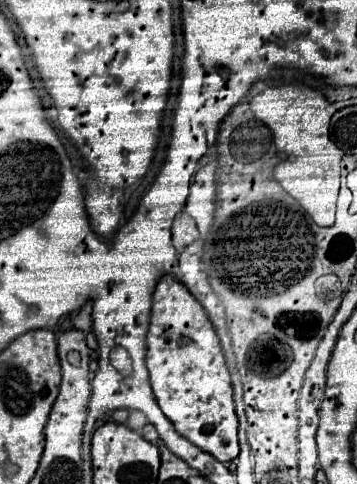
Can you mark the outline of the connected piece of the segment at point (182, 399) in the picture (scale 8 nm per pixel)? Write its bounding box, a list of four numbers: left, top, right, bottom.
[146,275,240,463]

